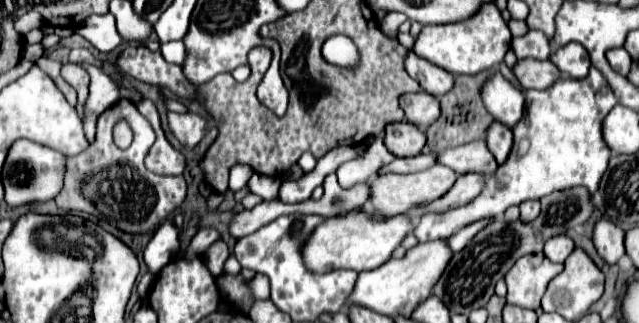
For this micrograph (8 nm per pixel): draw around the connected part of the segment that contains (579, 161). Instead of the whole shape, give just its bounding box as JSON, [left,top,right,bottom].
[413,67,617,243]

